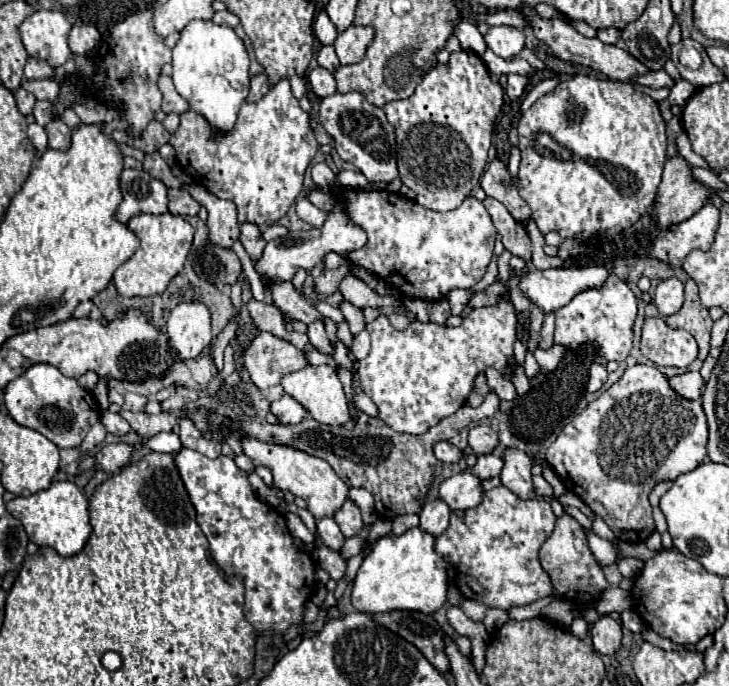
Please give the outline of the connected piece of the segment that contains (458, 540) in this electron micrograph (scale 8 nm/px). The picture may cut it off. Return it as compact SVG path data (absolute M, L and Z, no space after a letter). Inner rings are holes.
M492 488L484 492L484 500L480 506L466 510L462 518L450 516L450 526L444 532L448 540L436 540L436 552L446 556L450 564L456 564L458 568L458 588L464 594L464 598L478 600L490 608L512 608L512 606L524 606L530 602L536 602L540 598L546 598L552 594L550 576L542 570L538 560L540 546L548 540L550 532L554 530L556 516L552 512L552 506L544 500L520 500L514 496L508 488Z

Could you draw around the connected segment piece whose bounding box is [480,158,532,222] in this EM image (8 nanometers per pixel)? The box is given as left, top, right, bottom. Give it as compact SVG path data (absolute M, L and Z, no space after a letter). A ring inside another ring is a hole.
M496 158L484 172L480 186L486 192L486 196L500 200L518 222L526 222L526 220L530 220L532 212L530 212L530 206L526 204L526 200L518 194L516 180L518 180L518 176L510 174L508 164L504 160Z

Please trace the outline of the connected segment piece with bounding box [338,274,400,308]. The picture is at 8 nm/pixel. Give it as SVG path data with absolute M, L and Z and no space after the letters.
M346 274L340 280L340 292L346 300L350 300L354 306L364 308L364 306L372 306L372 308L384 308L390 304L400 304L400 300L392 298L392 296L378 296L376 292L372 292L360 278Z

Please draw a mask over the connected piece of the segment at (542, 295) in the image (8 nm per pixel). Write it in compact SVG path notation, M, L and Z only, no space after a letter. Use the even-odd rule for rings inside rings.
M586 266L586 268L548 268L548 270L530 270L528 274L520 276L520 290L544 312L554 312L562 306L566 306L576 294L590 290L590 288L602 288L610 270L606 266Z

